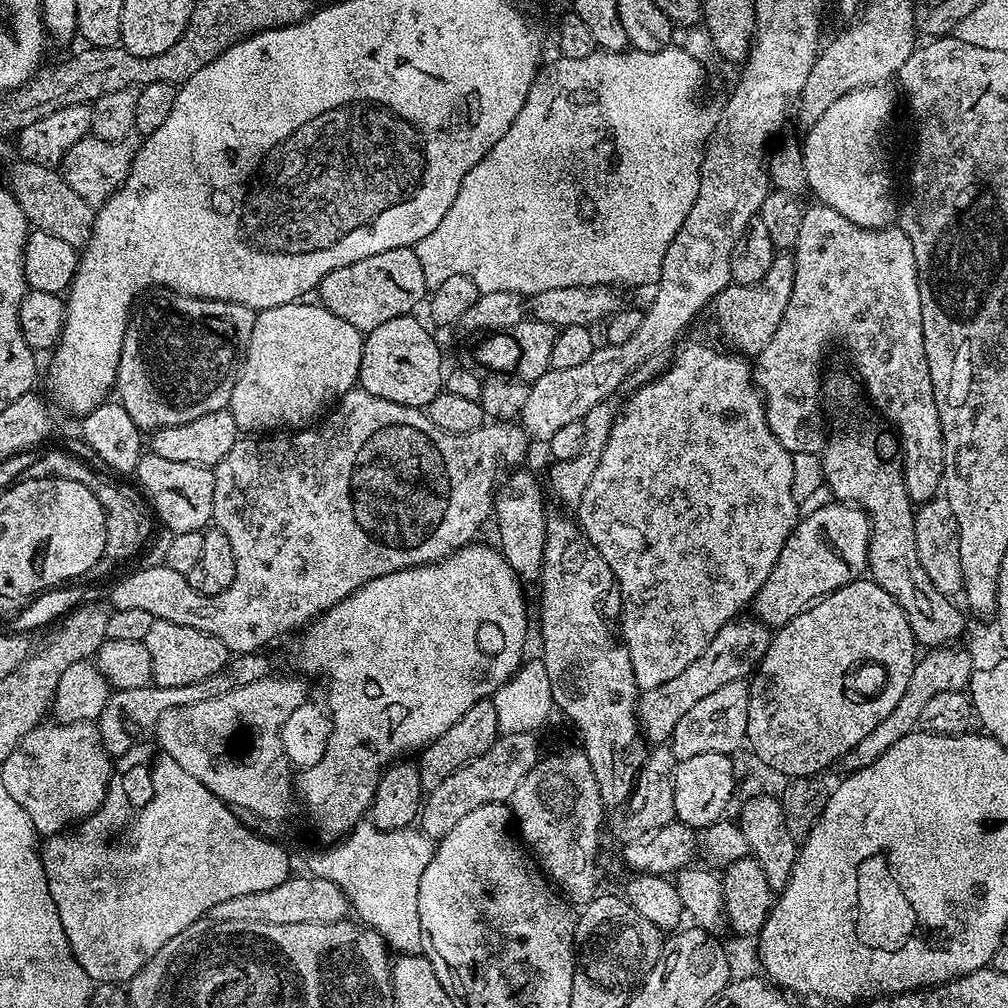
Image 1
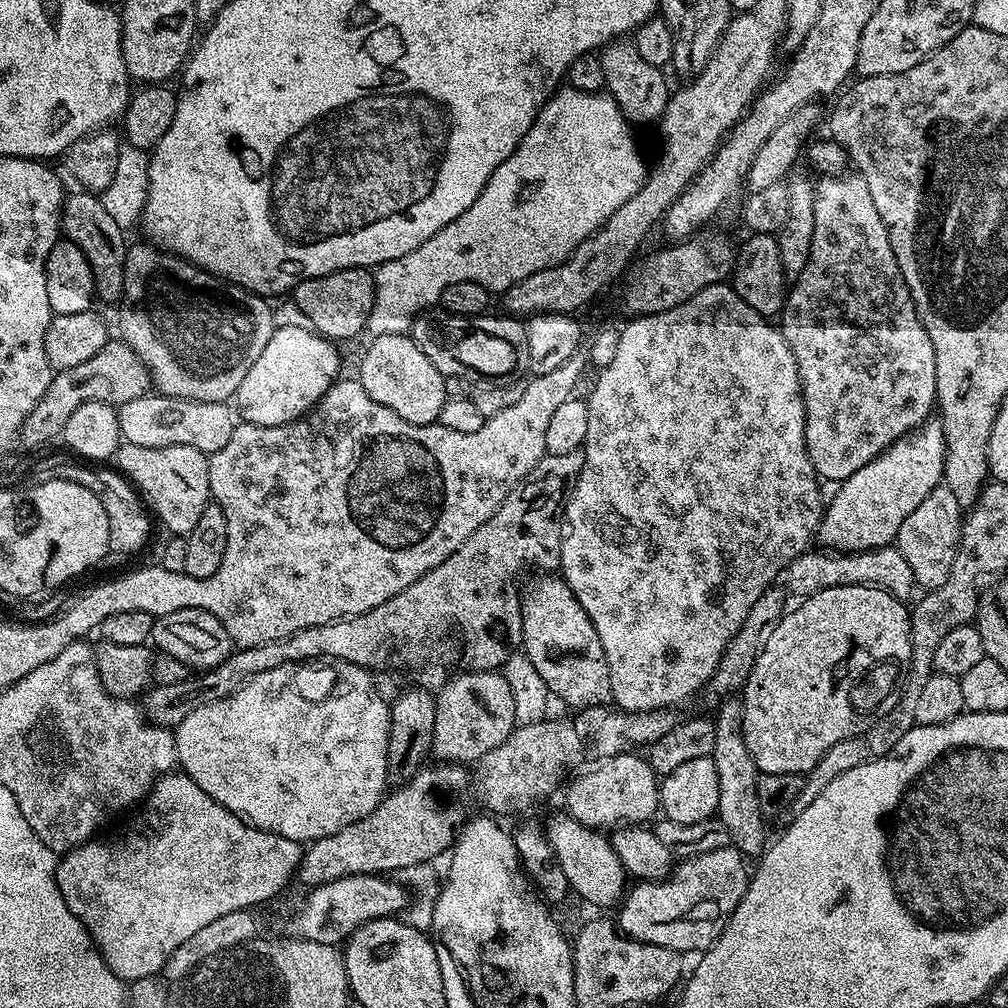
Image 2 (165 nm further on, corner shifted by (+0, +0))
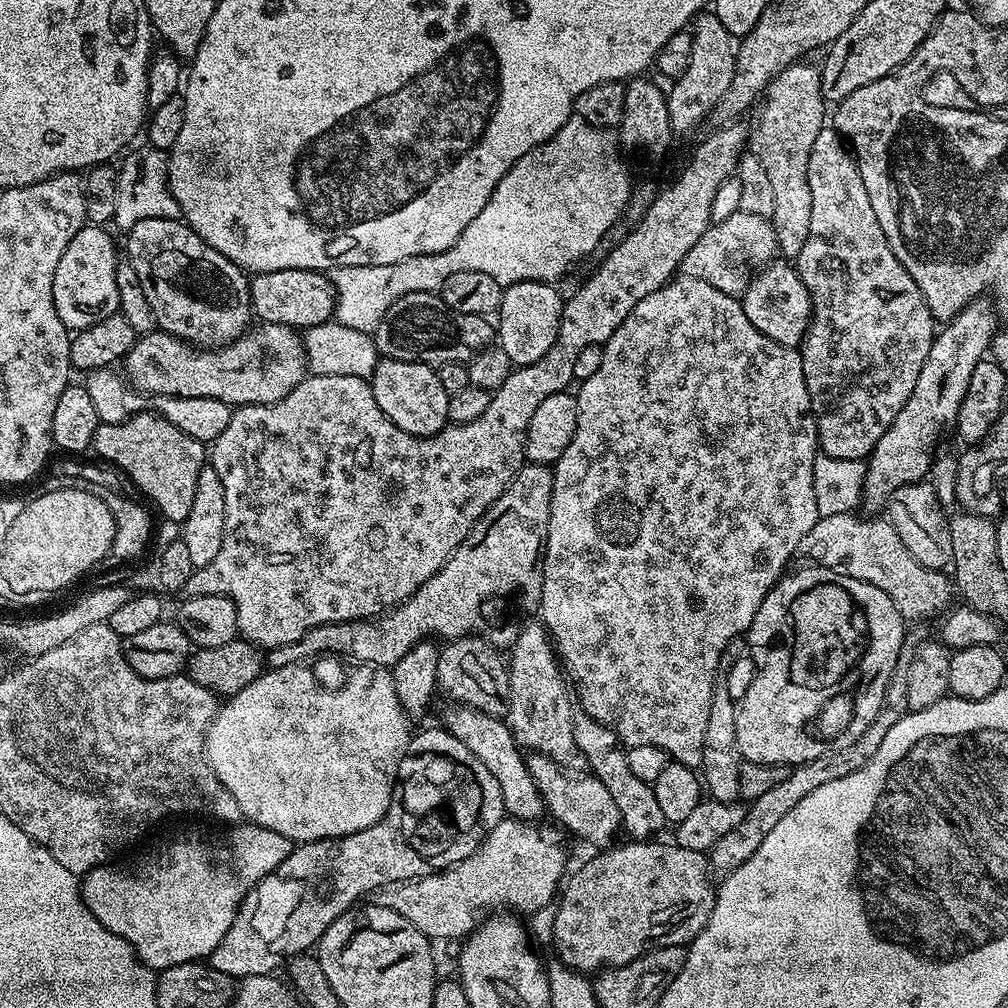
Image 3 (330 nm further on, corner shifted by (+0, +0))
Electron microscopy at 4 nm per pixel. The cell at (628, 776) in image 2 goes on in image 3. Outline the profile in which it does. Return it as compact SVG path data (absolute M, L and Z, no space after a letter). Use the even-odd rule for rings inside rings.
M543 623L524 624L520 629L515 644L510 649L510 655L506 660L508 669L508 685L510 686L510 698L508 699L507 723L516 734L516 742L524 750L535 750L541 756L548 756L555 764L568 770L571 764L580 764L582 757L578 746L575 745L572 730L572 714L574 704L568 701L568 688L564 685L565 673L562 671L561 663L558 661L554 645L543 625Z

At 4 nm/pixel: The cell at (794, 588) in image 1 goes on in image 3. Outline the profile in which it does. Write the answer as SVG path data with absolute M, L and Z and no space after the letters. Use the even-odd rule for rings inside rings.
M988 298L971 300L968 307L937 331L930 354L926 354L926 362L922 362L922 374L918 374L914 394L910 394L898 418L894 418L886 434L878 438L872 455L867 457L862 504L869 508L865 508L869 513L879 513L876 511L887 505L894 490L921 483L929 475L933 453L937 451L936 436L943 434L947 424L948 427L955 425L962 398L966 398L970 386L970 374L974 374L974 366L985 359L997 331L998 317L993 301Z

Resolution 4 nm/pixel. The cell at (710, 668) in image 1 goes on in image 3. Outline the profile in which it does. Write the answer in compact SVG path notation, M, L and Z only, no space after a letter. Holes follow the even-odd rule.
M850 511L821 516L814 522L810 534L802 538L799 555L804 555L808 559L805 561L813 565L878 586L878 590L894 602L905 621L924 620L935 612L943 613L953 603L953 581L943 571L922 566L922 562L902 546L902 538L898 538L898 530L894 530L891 520L856 515L855 511Z

